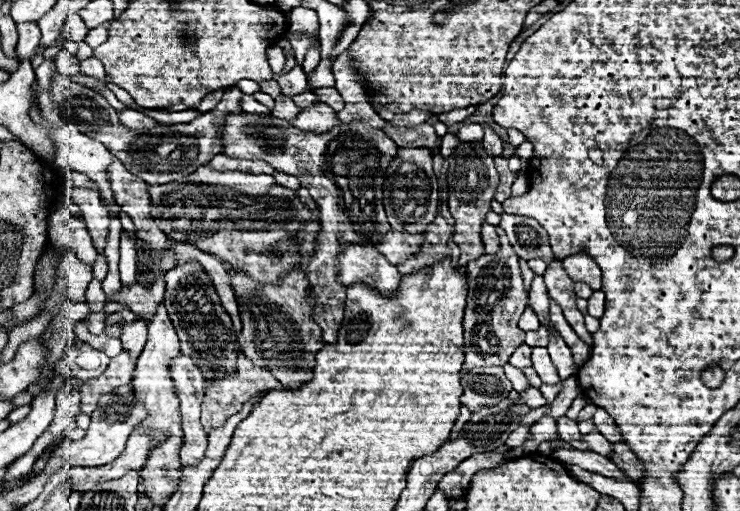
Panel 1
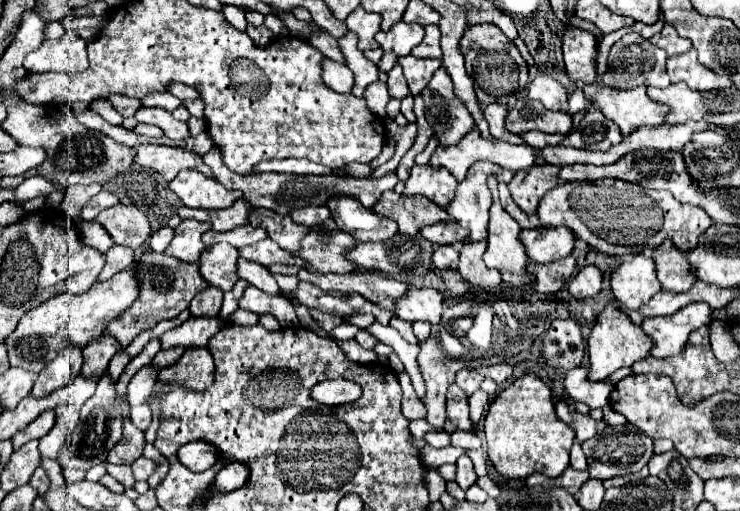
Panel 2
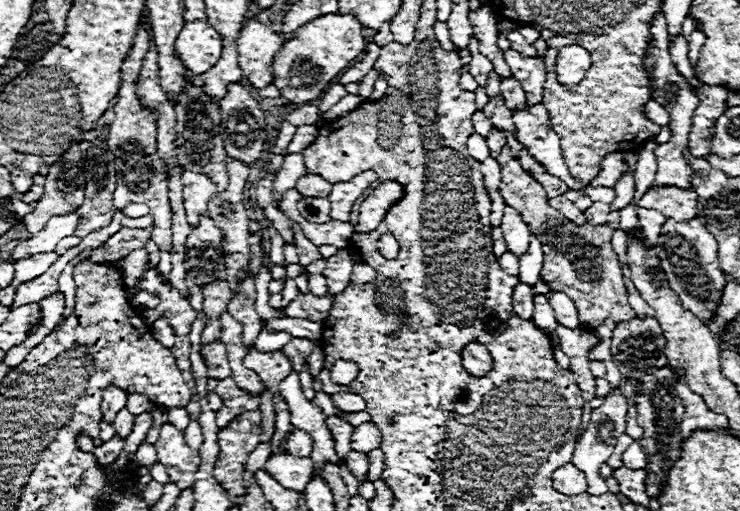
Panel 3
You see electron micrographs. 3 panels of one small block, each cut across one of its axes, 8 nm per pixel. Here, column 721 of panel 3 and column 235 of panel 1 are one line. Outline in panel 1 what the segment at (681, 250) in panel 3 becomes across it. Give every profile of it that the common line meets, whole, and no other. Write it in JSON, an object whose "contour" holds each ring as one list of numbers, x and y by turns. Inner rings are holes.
{"contour":[[224,262,224,266,230,276,242,320,242,334,238,338,242,352,250,356,254,364,268,368,278,380,282,380,286,388,294,388,310,380,314,354,324,346,324,340,320,326,312,320,312,306,306,296,306,288,310,286,310,282,306,280,304,272,300,272,300,264,294,270,286,272,276,284,256,282,230,264]]}

